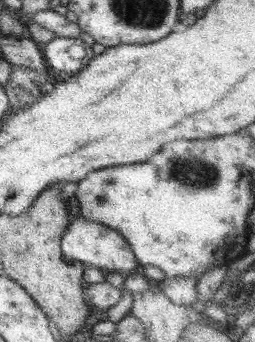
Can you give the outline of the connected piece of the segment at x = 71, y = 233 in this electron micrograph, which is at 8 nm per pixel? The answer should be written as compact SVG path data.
M81 215L71 218L62 235L60 248L65 258L84 264L89 263L107 273L119 272L125 277L142 269L129 242L117 230L111 229L101 222L89 221Z

